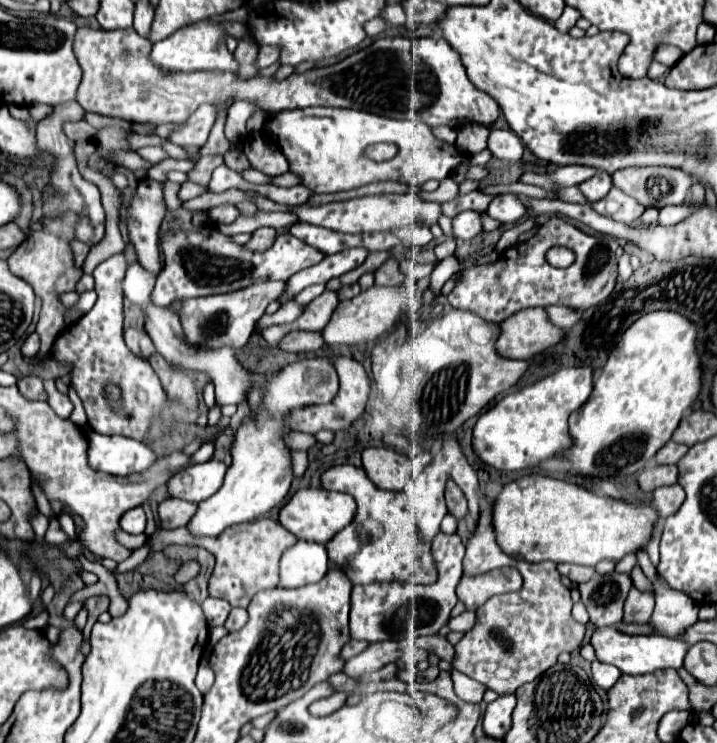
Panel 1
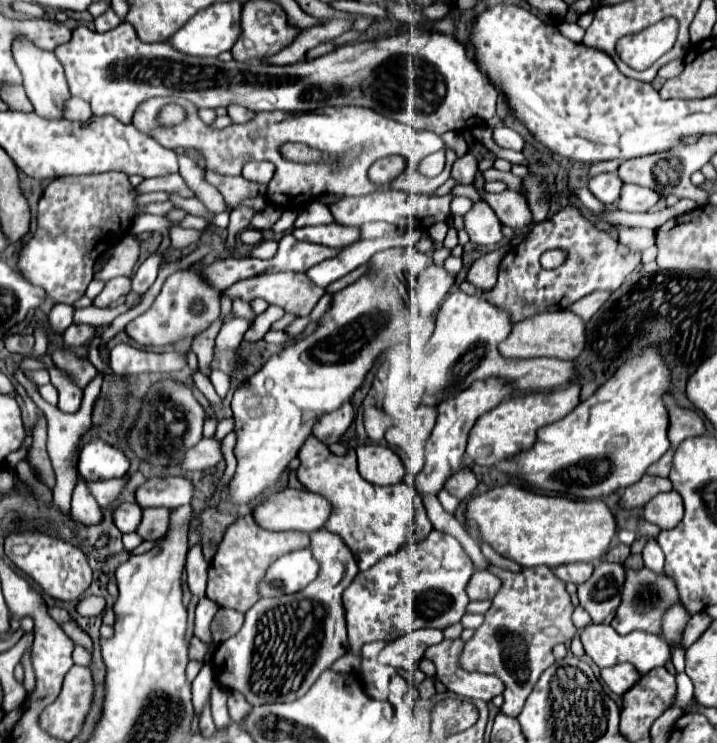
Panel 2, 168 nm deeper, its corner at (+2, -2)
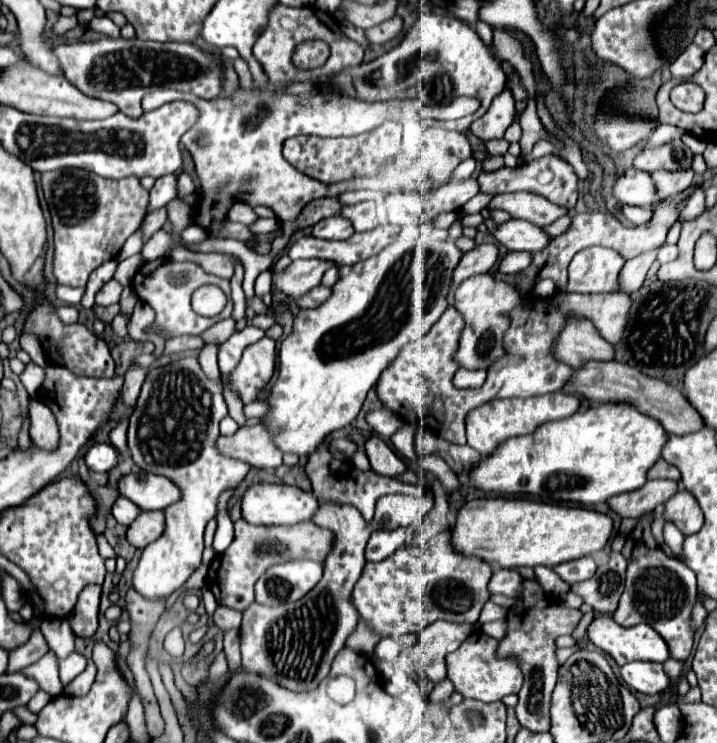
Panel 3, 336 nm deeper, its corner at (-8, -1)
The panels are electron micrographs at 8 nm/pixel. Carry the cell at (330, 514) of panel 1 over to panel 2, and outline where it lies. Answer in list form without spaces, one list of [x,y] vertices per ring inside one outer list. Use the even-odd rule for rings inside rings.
[[[285,488],[273,492],[255,510],[253,518],[265,530],[299,530],[311,534],[325,526],[331,506],[309,490]]]

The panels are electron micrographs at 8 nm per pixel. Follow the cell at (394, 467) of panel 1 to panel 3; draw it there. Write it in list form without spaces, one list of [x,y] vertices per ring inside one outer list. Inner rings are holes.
[[[371,437],[365,443],[365,453],[369,457],[371,469],[379,475],[387,475],[387,477],[397,477],[401,473],[407,471],[405,463],[395,455],[395,451],[379,437]]]

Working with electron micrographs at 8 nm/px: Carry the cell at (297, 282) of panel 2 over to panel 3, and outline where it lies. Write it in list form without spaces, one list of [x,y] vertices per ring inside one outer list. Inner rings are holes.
[[[299,259],[293,261],[285,271],[273,273],[273,287],[283,293],[285,297],[299,301],[305,293],[309,293],[313,287],[321,285],[323,273],[333,267],[331,261],[321,259]]]

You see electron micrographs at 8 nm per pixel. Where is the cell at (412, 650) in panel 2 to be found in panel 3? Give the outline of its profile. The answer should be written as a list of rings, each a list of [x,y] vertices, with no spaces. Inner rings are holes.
[[[435,621],[421,631],[415,647],[411,649],[413,663],[427,673],[431,681],[445,677],[445,655],[459,649],[471,633],[471,625],[455,625],[449,621]]]

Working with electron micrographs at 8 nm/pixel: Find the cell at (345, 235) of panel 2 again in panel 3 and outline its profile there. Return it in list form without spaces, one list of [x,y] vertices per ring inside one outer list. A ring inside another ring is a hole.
[[[333,215],[327,219],[321,219],[317,225],[313,225],[313,233],[319,239],[347,239],[353,235],[353,225],[343,219],[341,215]]]

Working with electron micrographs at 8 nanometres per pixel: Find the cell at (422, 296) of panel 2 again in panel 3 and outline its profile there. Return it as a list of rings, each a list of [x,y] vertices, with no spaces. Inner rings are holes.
[[[483,243],[483,245],[477,245],[475,249],[471,249],[469,253],[465,253],[453,273],[453,281],[451,281],[451,295],[453,295],[453,289],[459,287],[465,279],[473,277],[473,275],[479,275],[479,273],[487,273],[495,261],[497,261],[497,247],[495,245],[489,245],[489,243]]]

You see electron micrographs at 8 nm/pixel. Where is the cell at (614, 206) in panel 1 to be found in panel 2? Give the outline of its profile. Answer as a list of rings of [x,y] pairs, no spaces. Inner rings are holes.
[[[625,184],[625,190],[617,202],[617,208],[625,212],[649,212],[661,198],[663,194],[657,190],[637,186],[637,184]]]

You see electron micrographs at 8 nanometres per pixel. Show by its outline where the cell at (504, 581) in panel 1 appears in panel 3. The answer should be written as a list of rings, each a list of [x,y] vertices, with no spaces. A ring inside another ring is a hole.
[[[499,569],[493,573],[491,581],[489,581],[489,593],[491,595],[507,595],[507,597],[515,597],[517,593],[521,593],[521,575],[517,571],[511,569]]]

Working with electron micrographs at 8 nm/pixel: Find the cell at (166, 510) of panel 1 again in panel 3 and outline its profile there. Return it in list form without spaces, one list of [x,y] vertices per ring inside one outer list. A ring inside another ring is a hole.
[[[143,511],[127,531],[127,539],[133,547],[145,549],[149,543],[157,541],[163,535],[165,513],[163,511]]]

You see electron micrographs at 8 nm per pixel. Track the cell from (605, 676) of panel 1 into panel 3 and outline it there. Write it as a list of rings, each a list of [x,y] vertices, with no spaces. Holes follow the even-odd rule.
[[[633,661],[621,667],[623,681],[645,695],[663,693],[669,687],[669,677],[663,671],[663,665],[659,663],[647,663],[647,661]]]

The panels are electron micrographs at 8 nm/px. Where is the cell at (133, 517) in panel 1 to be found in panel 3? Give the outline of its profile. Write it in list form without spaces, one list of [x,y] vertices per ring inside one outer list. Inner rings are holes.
[[[119,497],[115,503],[113,503],[113,517],[121,523],[121,525],[131,525],[135,521],[135,517],[139,517],[141,509],[129,501],[127,497]]]

